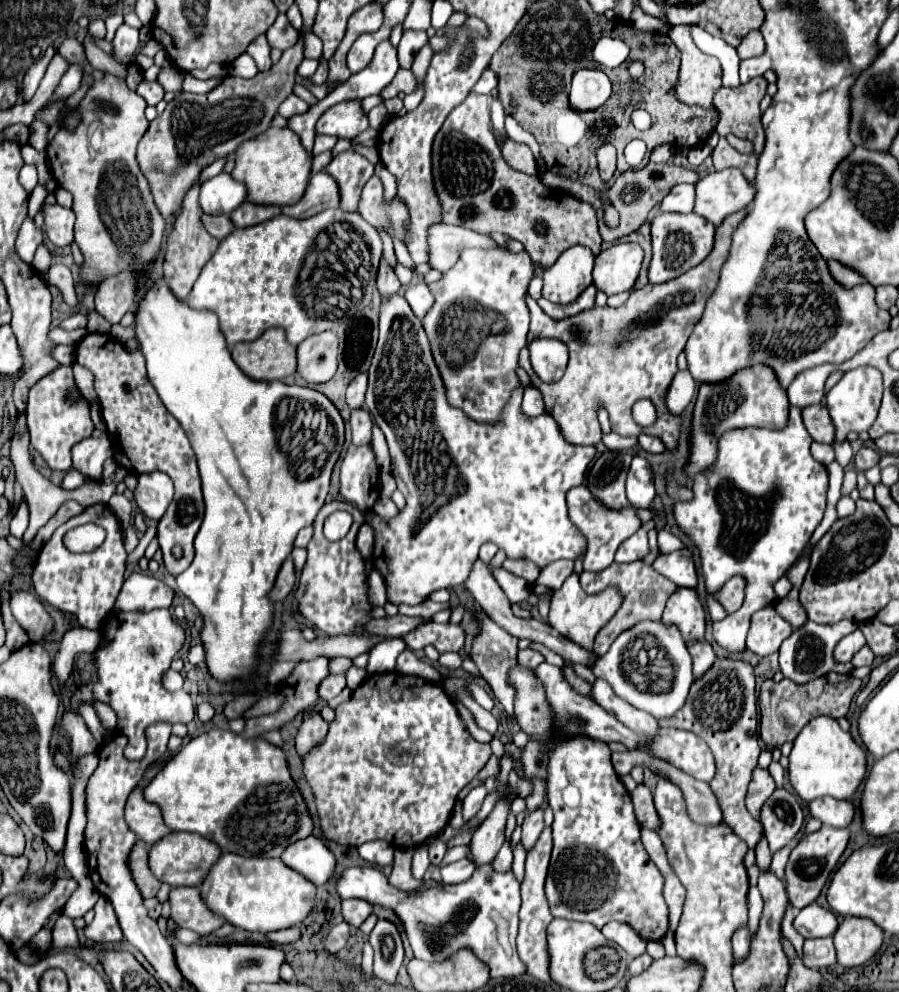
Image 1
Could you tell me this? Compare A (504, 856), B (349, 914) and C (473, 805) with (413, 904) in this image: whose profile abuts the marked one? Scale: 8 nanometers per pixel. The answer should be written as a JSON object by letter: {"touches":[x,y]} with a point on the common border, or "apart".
{"A":{"touches":[501,871]},"B":{"touches":[358,898]},"C":"apart"}

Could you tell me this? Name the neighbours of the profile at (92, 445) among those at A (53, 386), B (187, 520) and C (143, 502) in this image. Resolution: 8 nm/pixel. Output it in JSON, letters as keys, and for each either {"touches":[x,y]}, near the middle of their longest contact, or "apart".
{"A":{"touches":[73,446]},"B":{"touches":[111,444]},"C":"apart"}

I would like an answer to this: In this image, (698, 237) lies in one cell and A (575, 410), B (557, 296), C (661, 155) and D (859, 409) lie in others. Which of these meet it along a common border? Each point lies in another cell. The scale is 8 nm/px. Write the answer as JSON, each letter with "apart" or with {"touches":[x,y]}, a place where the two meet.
{"A":{"touches":[692,267]},"B":"apart","C":"apart","D":"apart"}

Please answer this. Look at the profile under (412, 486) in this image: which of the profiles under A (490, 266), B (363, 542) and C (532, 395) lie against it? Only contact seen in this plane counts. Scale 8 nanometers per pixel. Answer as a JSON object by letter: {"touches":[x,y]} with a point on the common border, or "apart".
{"A":{"touches":[458,407]},"B":{"touches":[373,538]},"C":{"touches":[523,410]}}

